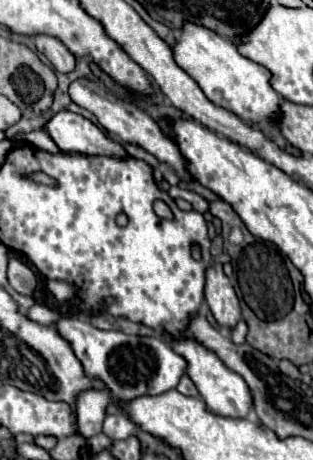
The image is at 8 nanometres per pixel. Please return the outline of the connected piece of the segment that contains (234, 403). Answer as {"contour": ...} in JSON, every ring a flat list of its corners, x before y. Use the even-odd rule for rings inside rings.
{"contour":[[176,341,176,345,172,345,172,349,188,361,186,375,198,387,208,411,212,411,216,415,224,415,224,417,246,417,250,413,252,395,250,395,246,381,238,373,232,373,232,369,228,369,220,361,220,357,216,357,216,353,208,353,208,349,200,349,200,345,196,345,196,341]]}

